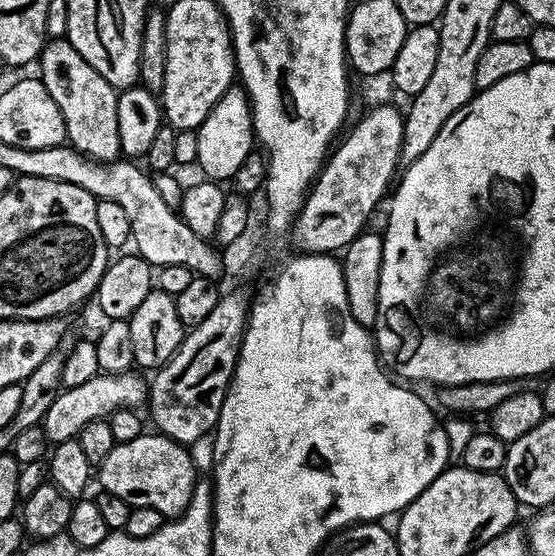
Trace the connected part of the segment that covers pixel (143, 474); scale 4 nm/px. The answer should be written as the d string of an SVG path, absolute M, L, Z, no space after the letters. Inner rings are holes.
M145 432L134 440L117 442L110 456L98 463L99 489L126 500L131 507L158 508L165 516L179 516L190 504L198 481L196 466L184 450L181 443L159 432Z

